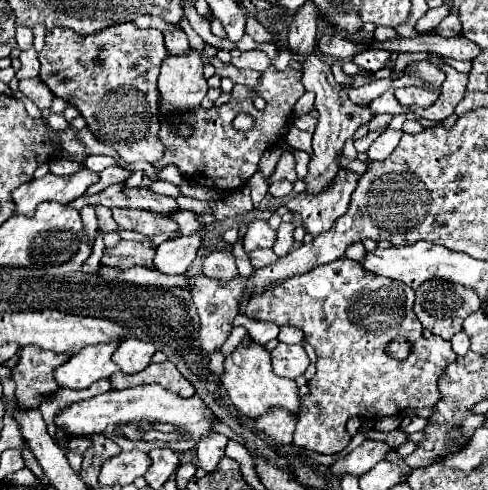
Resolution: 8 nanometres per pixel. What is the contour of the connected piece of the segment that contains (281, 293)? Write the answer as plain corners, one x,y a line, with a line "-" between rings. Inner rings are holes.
339,258
329,264
321,264
301,276
291,276
287,280
279,280
277,284
269,284
263,292
251,296
247,304
247,318
275,324
289,324
303,330
307,342
315,348
317,354
317,372
309,380
311,394
301,398
305,408
297,418
293,444
303,446
321,454
341,452
351,441
346,431
346,422
351,416
359,416
365,420
377,420
383,416
395,416
409,408
435,406
441,400
439,380
445,374
447,366
457,358
451,350
451,344
441,336
423,338
423,326
413,314
415,290
399,280
389,280
365,270
357,260
-
403,338
411,344
411,354
405,360
393,360
387,352
389,342

